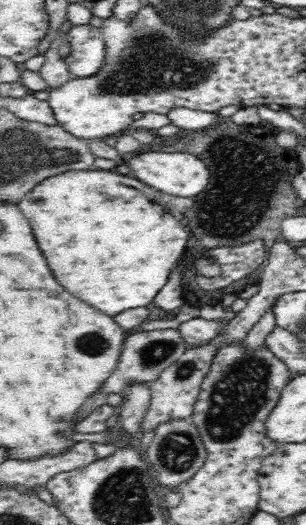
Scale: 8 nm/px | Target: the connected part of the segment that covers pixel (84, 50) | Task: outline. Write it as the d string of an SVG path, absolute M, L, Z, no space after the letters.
M91 25L72 28L67 33L67 40L71 42L72 50L63 60L73 78L94 77L103 70L106 46L101 29Z

